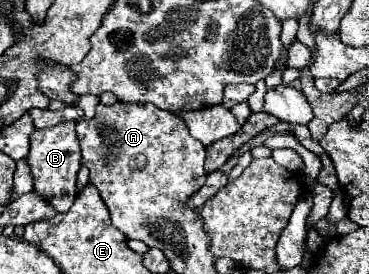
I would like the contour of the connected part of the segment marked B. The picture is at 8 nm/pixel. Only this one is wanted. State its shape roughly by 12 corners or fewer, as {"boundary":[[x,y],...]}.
{"boundary":[[75,122],[35,130],[27,162],[57,212],[77,196]]}

